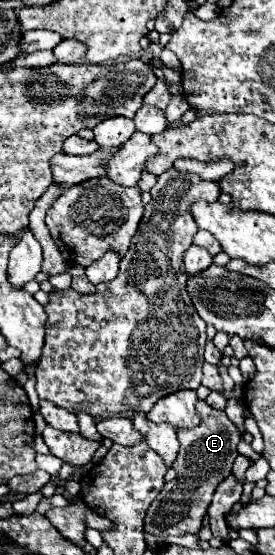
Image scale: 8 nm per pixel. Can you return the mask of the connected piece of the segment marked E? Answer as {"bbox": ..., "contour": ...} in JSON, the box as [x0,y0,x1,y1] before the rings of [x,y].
{"bbox":[145,400,239,536],"contour":[[[205,400],[197,402],[197,412],[203,416],[203,424],[193,430],[179,432],[179,456],[173,464],[177,478],[165,486],[159,498],[149,506],[145,516],[145,532],[155,536],[185,536],[185,534],[199,534],[211,498],[219,482],[231,476],[233,460],[237,458],[237,444],[239,432],[235,424],[227,418],[225,412],[213,410],[205,404]]]}

